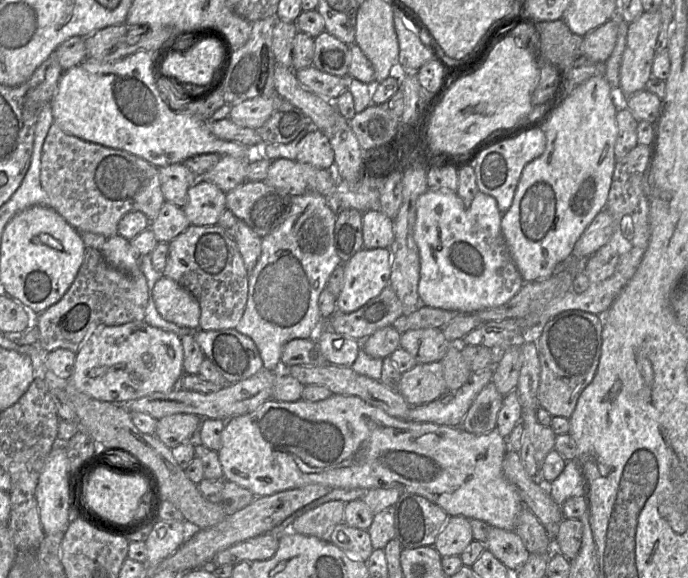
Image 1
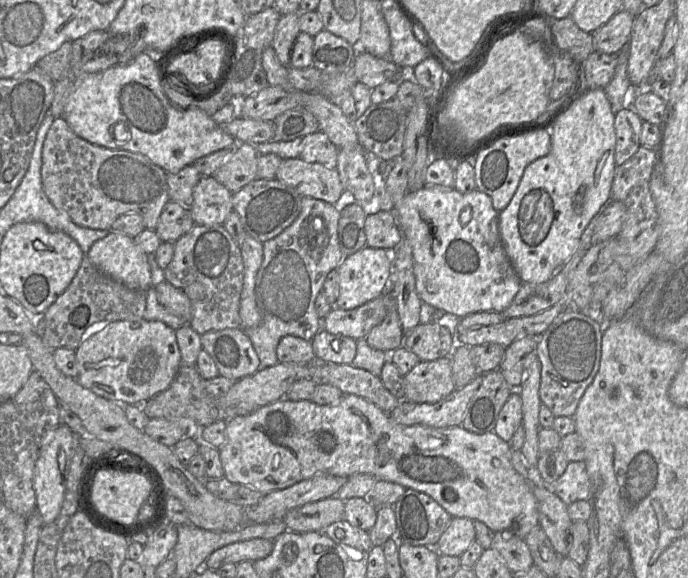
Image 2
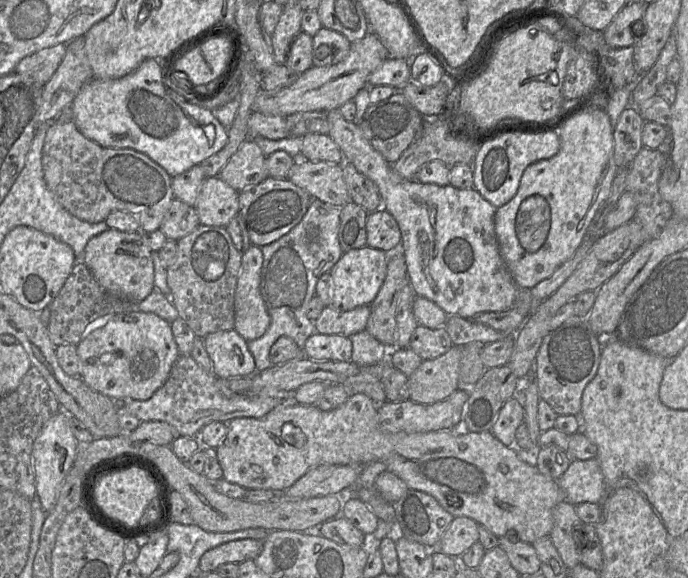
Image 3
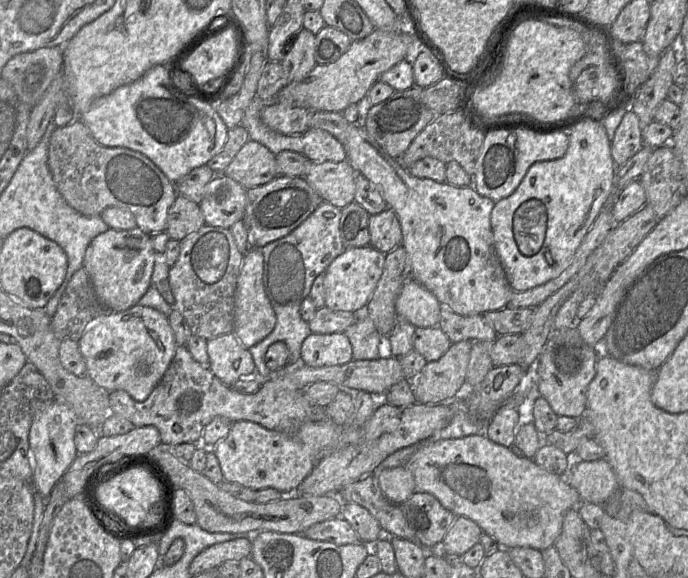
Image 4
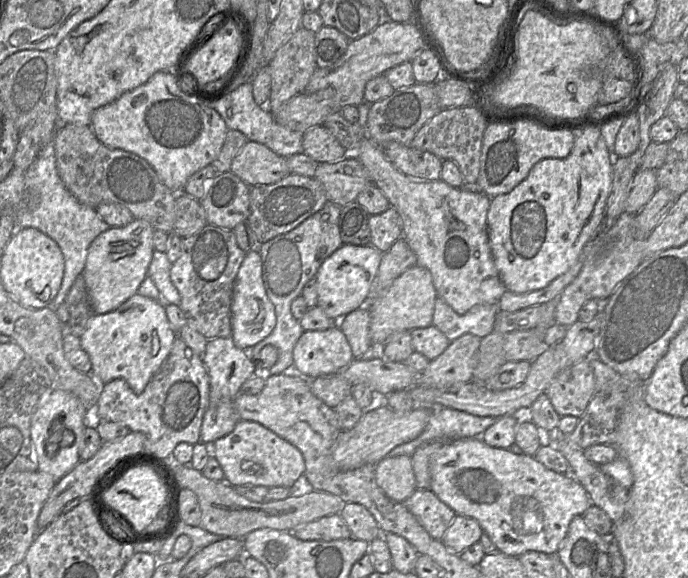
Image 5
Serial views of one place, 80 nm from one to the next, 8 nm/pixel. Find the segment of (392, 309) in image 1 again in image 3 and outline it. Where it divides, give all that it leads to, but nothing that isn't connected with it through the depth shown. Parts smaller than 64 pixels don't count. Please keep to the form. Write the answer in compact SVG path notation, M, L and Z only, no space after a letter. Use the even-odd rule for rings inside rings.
M370 305L353 310L337 310L331 306L326 306L314 321L316 332L351 337L366 330L370 313Z

